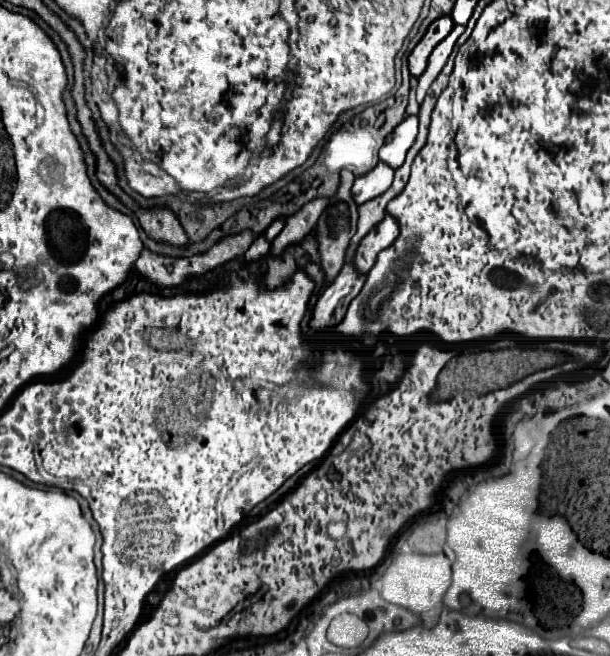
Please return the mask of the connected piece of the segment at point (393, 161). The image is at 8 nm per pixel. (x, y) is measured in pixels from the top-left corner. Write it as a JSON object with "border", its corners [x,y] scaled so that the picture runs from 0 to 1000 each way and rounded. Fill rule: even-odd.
{"border":[[[667,177],[664,189],[654,189],[631,213],[631,220],[621,229],[621,244],[651,259],[664,247],[667,229],[677,223],[684,207],[684,180]]]}

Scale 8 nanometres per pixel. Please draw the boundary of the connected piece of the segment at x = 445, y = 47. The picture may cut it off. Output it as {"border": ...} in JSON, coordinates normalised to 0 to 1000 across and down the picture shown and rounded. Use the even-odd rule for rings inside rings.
{"border":[[[746,40],[743,49],[736,52],[736,61],[726,61],[713,76],[710,76],[710,85],[703,85],[703,98],[700,98],[700,107],[687,116],[687,128],[684,128],[684,155],[690,159],[703,131],[710,128],[710,122],[720,116],[720,110],[726,107],[726,101],[733,98],[733,88],[749,64],[749,58],[759,52],[759,40]]]}

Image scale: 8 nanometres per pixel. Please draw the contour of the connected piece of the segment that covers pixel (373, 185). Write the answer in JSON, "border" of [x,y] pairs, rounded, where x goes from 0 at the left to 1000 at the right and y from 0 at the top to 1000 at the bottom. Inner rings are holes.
{"border":[[[618,250],[608,262],[602,262],[598,268],[582,271],[579,284],[575,284],[575,296],[585,314],[625,299],[644,277],[644,259],[631,256],[631,250]]]}

